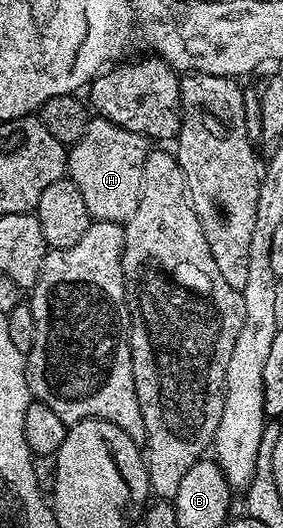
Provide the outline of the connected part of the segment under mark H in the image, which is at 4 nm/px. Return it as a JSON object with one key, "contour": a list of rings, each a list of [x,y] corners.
{"contour":[[[95,116],[91,120],[90,126],[84,131],[84,135],[80,135],[80,139],[75,145],[69,146],[66,172],[70,181],[76,183],[76,187],[80,187],[80,195],[88,206],[88,211],[94,221],[111,221],[122,225],[133,215],[140,203],[147,152],[147,138],[119,125],[113,125],[111,121],[106,121],[100,116]]]}

